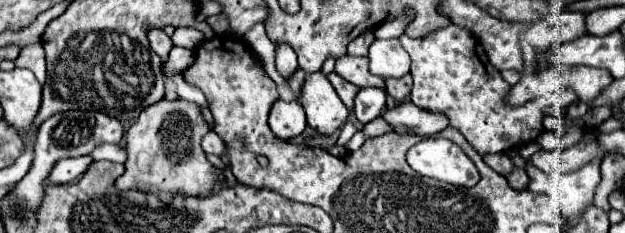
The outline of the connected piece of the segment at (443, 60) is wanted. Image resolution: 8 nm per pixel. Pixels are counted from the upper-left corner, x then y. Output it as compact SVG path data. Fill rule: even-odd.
M453 24L427 38L409 38L403 34L399 40L411 56L413 90L409 100L429 112L445 114L449 126L459 130L481 156L519 150L539 138L543 130L543 110L549 106L549 100L537 98L521 106L509 104L509 82L489 64L485 50L467 28Z

